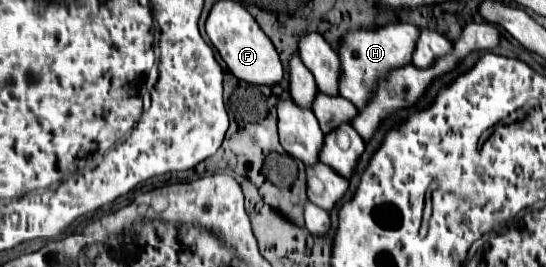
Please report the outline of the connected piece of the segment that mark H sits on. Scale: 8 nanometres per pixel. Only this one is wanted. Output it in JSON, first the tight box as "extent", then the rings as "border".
{"extent":[341,24,419,106],"border":[[[387,24],[377,30],[359,28],[357,32],[349,32],[341,44],[341,94],[355,106],[367,106],[371,100],[371,86],[379,82],[379,74],[387,74],[391,70],[399,70],[399,66],[411,64],[411,54],[415,50],[415,42],[419,40],[419,28],[411,24]]]}

